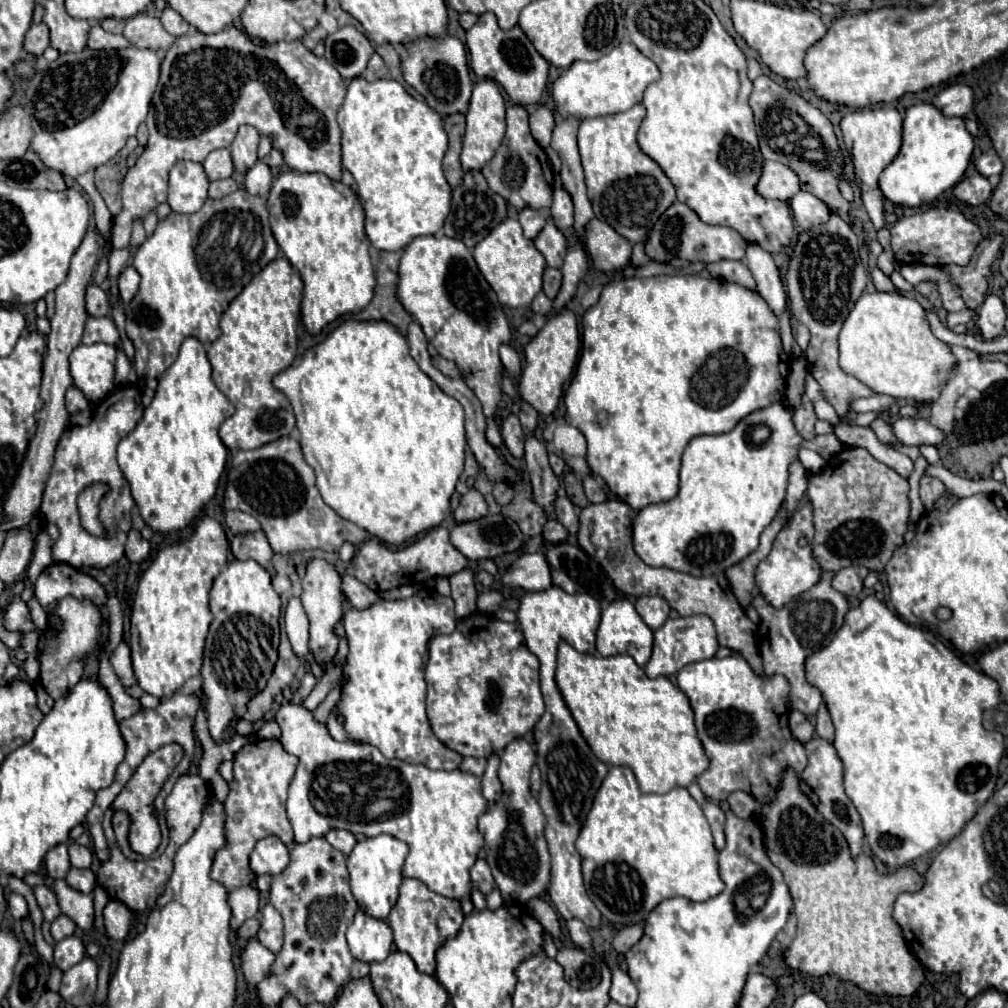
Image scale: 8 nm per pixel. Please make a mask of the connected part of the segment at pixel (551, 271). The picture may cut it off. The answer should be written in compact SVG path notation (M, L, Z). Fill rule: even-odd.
M546 267L546 271L544 271L544 293L550 299L554 299L560 291L560 285L562 285L562 271L556 267Z

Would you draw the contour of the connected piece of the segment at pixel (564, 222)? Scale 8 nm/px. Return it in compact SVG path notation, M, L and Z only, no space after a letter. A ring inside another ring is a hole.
M554 189L554 201L550 207L550 215L554 217L556 225L564 231L568 227L574 227L574 205L572 197L564 189Z

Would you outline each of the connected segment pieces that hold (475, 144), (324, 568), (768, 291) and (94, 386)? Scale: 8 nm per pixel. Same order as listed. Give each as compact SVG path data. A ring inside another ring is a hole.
M486 79L486 81L480 81L474 85L470 107L466 113L464 147L460 153L460 165L464 171L480 171L484 165L488 165L492 161L492 157L496 155L496 151L504 139L504 131L506 131L504 111L506 111L504 97L500 95L500 89L494 81Z
M314 557L308 563L306 575L304 575L304 581L302 581L304 591L302 591L300 599L302 599L302 605L304 605L306 615L310 619L310 649L312 649L312 657L318 663L330 661L332 655L336 653L336 647L338 647L338 637L334 635L332 629L342 619L342 601L340 601L342 589L340 589L340 583L342 583L340 573L326 559Z
M748 245L744 265L752 271L756 283L758 283L758 293L762 299L768 303L774 315L786 313L786 291L780 279L780 271L772 259L770 253L760 249L758 245Z
M106 343L78 345L70 355L70 373L74 385L88 395L90 403L98 403L114 389L116 347Z

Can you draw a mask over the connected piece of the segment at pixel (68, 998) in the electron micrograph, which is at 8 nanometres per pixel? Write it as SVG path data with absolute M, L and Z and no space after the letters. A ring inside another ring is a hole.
M90 957L70 967L62 977L60 985L62 999L66 1003L72 1003L74 1007L92 1005L96 993L96 975L98 975L98 965Z

